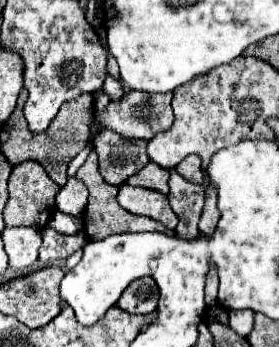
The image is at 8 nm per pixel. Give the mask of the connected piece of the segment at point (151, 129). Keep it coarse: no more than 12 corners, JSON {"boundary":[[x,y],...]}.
{"boundary":[[130,90],[94,116],[102,128],[148,142],[174,122],[172,94]]}

